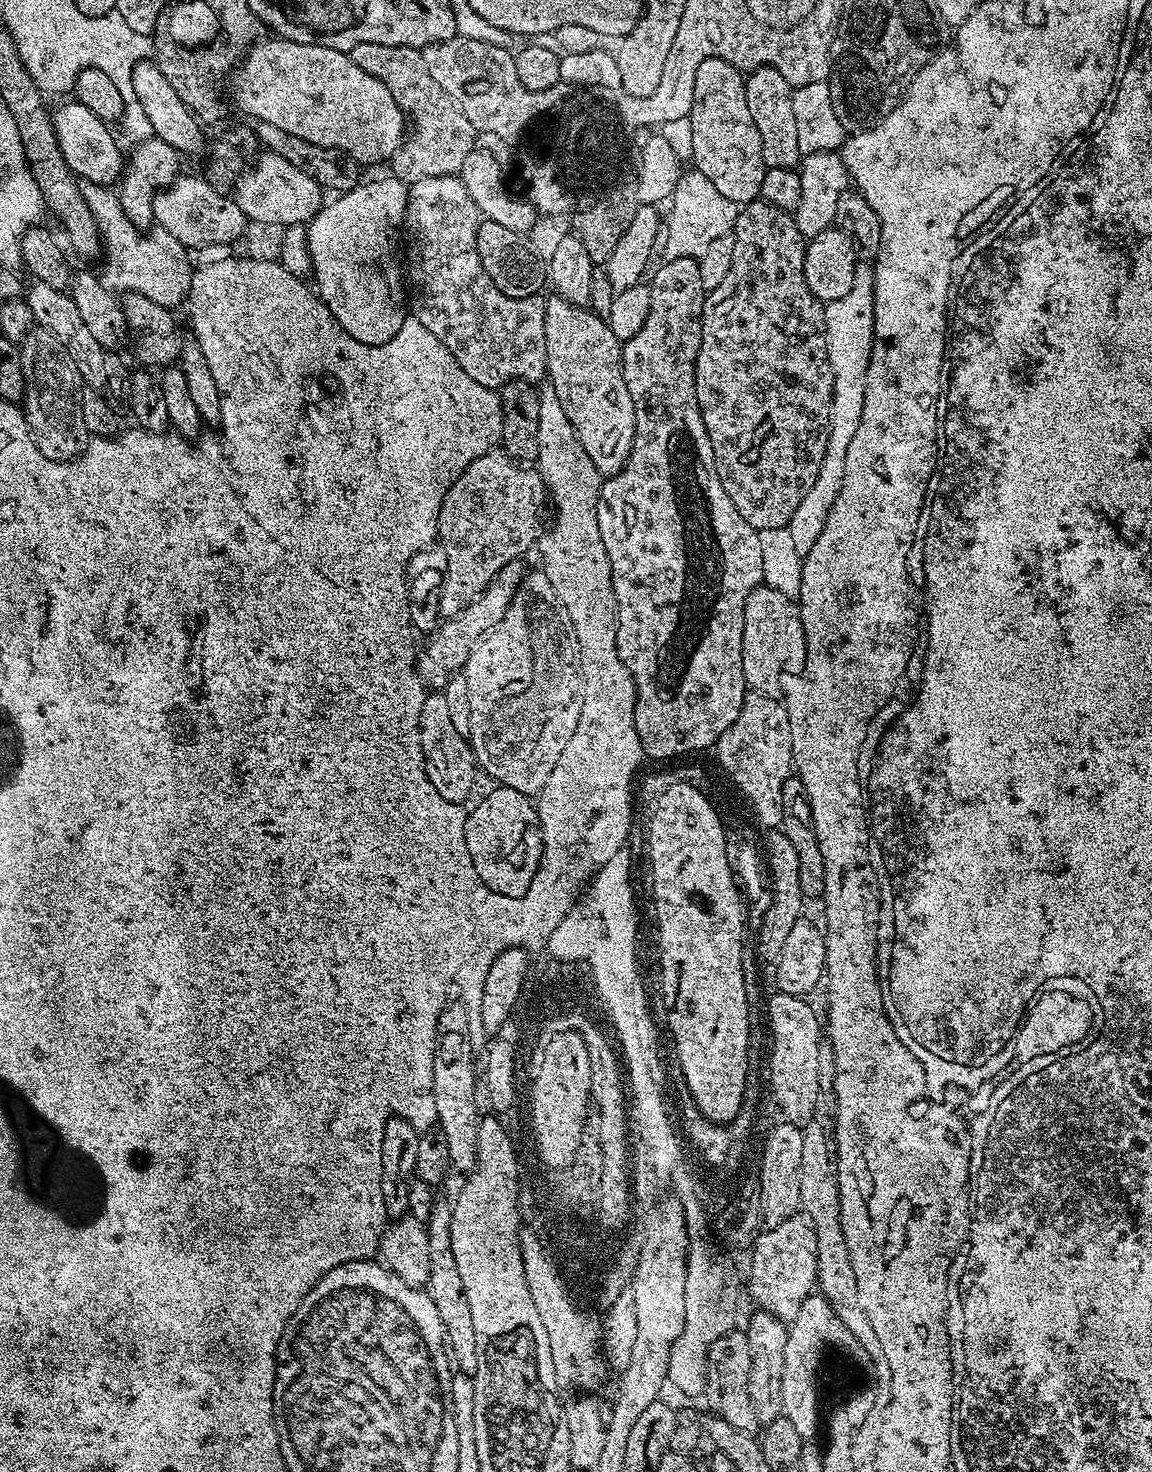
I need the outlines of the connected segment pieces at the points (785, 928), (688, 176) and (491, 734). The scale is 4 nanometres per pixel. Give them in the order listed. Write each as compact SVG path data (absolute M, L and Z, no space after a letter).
M782 830L769 831L763 837L762 856L766 861L766 876L770 881L772 901L754 940L757 954L768 962L774 962L782 954L782 946L786 943L786 937L789 936L794 922L798 922L805 915L806 898L802 894L802 882L798 875L798 853L794 851L790 838L786 838Z
M695 170L681 171L677 178L676 188L670 197L672 209L668 212L668 237L663 237L664 256L694 256L699 257L705 244L714 238L727 236L736 224L738 206L725 198L706 174Z
M543 570L529 571L524 579L516 587L516 593L505 607L505 613L501 620L493 626L483 637L475 641L473 649L470 650L469 658L466 659L463 676L466 678L468 703L470 708L469 734L466 737L472 745L472 755L476 763L490 779L496 780L497 785L518 790L529 798L535 797L546 786L546 778L554 774L554 766L558 766L558 758L562 758L562 750L566 750L566 742L574 738L574 726L578 726L578 718L582 714L582 690L584 679L580 673L580 651L578 650L578 634L574 634L574 626L570 626L570 614L558 602L558 594L554 594L554 586L550 586L550 578L546 578Z

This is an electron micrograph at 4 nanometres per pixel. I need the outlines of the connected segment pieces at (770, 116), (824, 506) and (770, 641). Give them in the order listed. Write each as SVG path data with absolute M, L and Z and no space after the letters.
M754 68L747 73L746 107L762 142L762 162L765 168L796 168L802 159L798 146L798 129L794 123L794 102L792 101L792 84L778 74L773 68Z
M857 259L854 266L854 282L850 291L843 298L834 298L824 304L824 321L826 322L826 354L830 358L830 370L834 374L834 394L830 406L830 430L826 442L826 458L822 458L822 470L818 470L818 478L814 478L814 486L806 490L806 498L798 502L798 510L794 510L794 518L790 518L788 530L795 543L798 554L804 557L810 554L814 542L822 535L822 526L826 526L826 518L830 518L830 510L834 506L834 498L838 498L838 490L842 490L842 478L846 474L846 450L850 450L850 442L858 431L858 422L862 422L862 402L866 398L866 370L870 366L870 354L874 346L874 274L873 261Z
M767 586L754 589L750 598L746 598L744 607L742 674L745 685L753 692L776 696L781 691L788 664L803 665L805 650L806 638L802 630L799 603Z

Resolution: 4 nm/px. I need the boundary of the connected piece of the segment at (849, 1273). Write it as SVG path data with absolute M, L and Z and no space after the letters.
M820 1122L805 1124L802 1129L802 1167L798 1174L800 1192L800 1212L812 1222L814 1238L818 1238L818 1262L816 1278L819 1295L825 1296L838 1318L846 1325L846 1330L858 1338L862 1350L874 1359L884 1356L882 1346L878 1346L878 1334L874 1334L874 1326L870 1326L870 1318L866 1318L866 1310L862 1310L862 1298L858 1298L858 1278L854 1278L854 1266L850 1262L850 1254L846 1250L846 1234L840 1221L840 1187L836 1173L836 1157L834 1144L824 1133Z

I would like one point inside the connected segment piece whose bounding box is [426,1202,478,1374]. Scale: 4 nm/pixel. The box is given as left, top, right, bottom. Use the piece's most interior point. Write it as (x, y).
(444, 1287)

